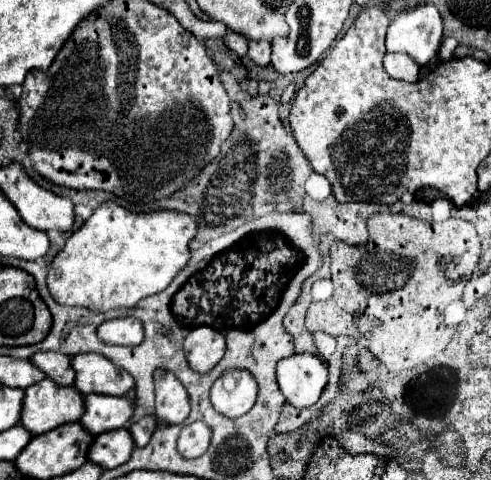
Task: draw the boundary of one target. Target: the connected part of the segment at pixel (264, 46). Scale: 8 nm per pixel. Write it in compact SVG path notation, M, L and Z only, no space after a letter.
M248 41L248 57L260 65L270 65L270 41Z

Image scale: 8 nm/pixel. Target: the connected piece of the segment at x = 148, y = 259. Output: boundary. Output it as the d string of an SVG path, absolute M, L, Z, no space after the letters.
M116 201L102 203L90 219L74 231L64 249L54 257L48 271L48 289L60 305L88 307L94 311L110 311L118 307L132 307L142 297L160 293L190 261L190 241L198 233L198 223L192 215L178 213L174 209L162 209L152 213L134 213Z

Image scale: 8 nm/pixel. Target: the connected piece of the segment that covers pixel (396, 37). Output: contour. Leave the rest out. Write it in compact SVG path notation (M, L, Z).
M432 3L406 9L394 17L386 35L388 51L406 51L414 61L426 65L440 47L440 15Z

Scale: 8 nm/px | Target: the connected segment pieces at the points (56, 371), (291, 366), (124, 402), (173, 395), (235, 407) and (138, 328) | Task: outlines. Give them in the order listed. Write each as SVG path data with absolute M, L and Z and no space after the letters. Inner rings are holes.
M38 351L32 357L32 363L46 373L46 377L54 377L58 385L74 385L74 369L70 365L72 357L54 353L54 351Z
M294 353L282 359L276 367L276 373L286 403L298 409L314 405L328 383L326 361L312 353Z
M86 395L86 413L80 423L90 433L106 433L110 429L126 427L134 415L134 401L112 395Z
M158 369L154 373L156 385L156 417L168 425L178 425L190 415L190 397L186 387L174 377L174 373Z
M226 369L212 385L210 399L214 409L226 417L240 417L248 413L256 401L258 383L246 369Z
M118 317L118 319L112 319L112 321L104 321L98 327L98 335L106 343L138 345L144 339L144 327L142 327L140 319Z

